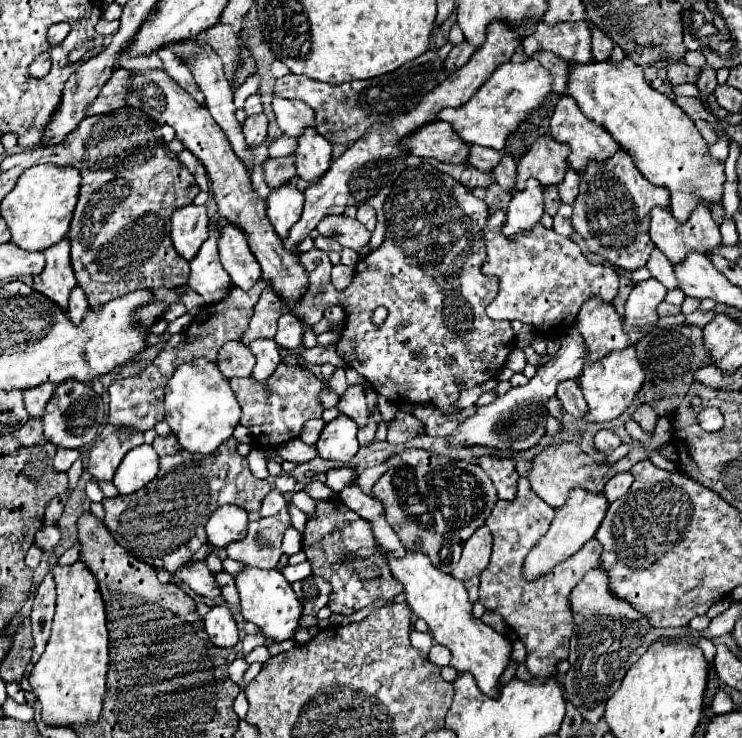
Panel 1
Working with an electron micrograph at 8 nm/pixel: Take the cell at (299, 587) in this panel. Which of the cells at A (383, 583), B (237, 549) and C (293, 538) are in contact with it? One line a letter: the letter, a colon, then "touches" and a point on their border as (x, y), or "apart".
A: touches (328, 582)
B: apart
C: apart

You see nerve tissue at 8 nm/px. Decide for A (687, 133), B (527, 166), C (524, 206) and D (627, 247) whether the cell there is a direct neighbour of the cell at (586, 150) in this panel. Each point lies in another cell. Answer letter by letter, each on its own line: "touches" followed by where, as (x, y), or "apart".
A: touches (592, 120)
B: touches (562, 142)
C: apart
D: touches (599, 159)

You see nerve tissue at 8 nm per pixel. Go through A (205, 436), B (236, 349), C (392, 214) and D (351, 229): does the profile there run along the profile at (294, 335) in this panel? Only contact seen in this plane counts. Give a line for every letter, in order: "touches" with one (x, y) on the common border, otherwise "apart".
A: apart
B: apart
C: touches (296, 316)
D: apart

